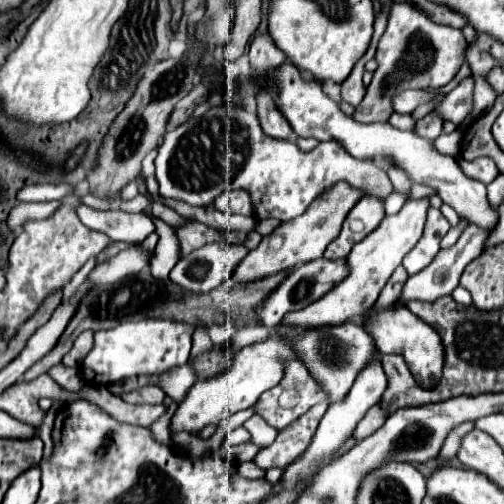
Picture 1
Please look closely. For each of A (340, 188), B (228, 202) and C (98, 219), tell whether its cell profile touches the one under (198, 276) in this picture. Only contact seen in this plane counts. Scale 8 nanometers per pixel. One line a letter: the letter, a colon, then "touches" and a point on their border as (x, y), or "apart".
A: touches (239, 263)
B: apart
C: apart

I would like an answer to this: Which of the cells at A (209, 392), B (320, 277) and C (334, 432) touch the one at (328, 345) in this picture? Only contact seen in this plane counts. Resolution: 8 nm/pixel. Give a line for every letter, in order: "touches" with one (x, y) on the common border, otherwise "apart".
A: touches (269, 338)
B: touches (269, 326)
C: touches (353, 382)

